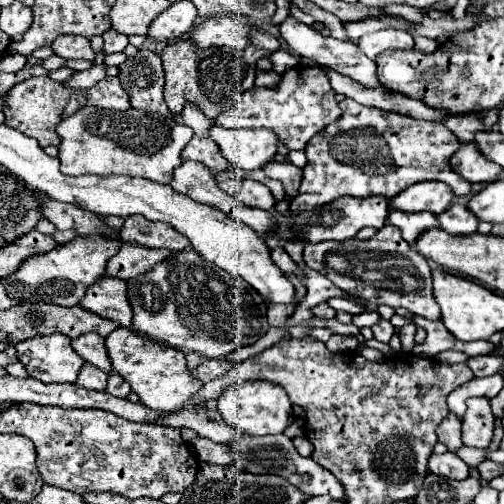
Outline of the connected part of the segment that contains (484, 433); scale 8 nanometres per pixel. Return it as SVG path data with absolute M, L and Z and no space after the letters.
M474 397L466 401L466 407L468 409L462 419L462 443L468 447L488 449L494 431L490 401L486 397Z

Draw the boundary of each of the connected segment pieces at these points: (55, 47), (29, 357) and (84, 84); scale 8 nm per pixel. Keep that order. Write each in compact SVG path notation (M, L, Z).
M60 35L52 43L52 51L62 59L86 59L92 61L96 53L90 47L90 41L86 37L78 35Z
M62 333L36 335L16 345L18 361L32 379L42 383L76 383L84 359L70 347L70 339Z
M106 65L90 67L90 69L86 69L86 71L76 71L76 73L68 79L68 87L70 87L70 89L88 89L88 87L94 87L102 77L106 77L104 69L106 69Z

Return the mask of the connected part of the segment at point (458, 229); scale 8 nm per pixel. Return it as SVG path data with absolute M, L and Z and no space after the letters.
M452 205L442 215L436 215L442 229L450 235L470 235L478 231L478 217L464 205Z

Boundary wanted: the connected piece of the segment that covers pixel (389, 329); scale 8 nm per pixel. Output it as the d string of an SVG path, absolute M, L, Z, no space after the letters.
M380 319L378 323L374 323L370 329L372 329L372 333L374 333L374 339L380 341L380 343L388 343L390 337L394 335L392 323L390 323L390 321L384 321L384 319Z

